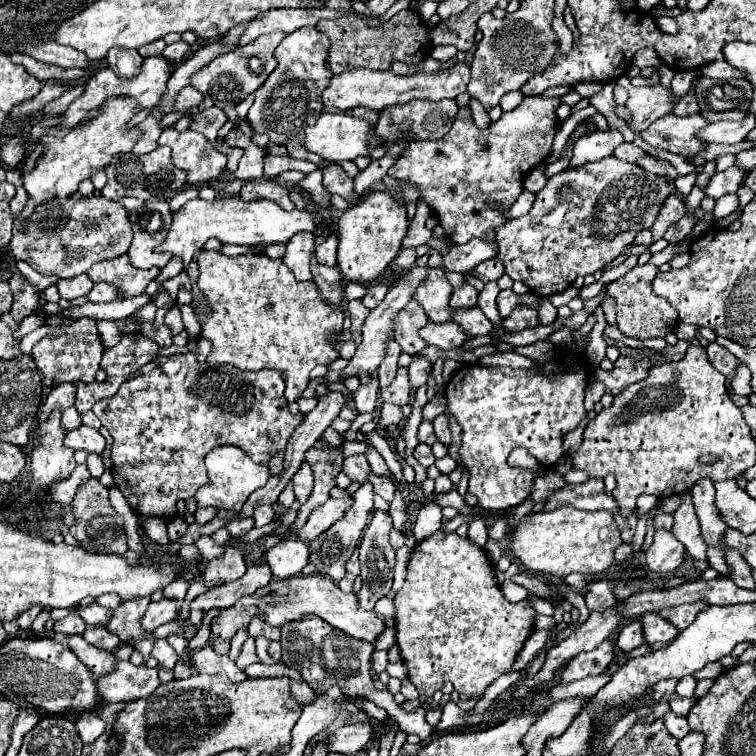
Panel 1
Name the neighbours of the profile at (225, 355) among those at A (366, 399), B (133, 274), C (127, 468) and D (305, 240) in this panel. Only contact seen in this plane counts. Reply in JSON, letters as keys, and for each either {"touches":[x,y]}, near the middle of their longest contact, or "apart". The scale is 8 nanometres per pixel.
{"A":"apart","B":"apart","C":{"touches":[243,369]},"D":{"touches":[294,274]}}

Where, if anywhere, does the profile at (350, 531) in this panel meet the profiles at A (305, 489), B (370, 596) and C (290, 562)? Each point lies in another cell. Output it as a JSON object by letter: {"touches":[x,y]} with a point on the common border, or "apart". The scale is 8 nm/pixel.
{"A":"apart","B":{"touches":[363,531]},"C":{"touches":[309,553]}}

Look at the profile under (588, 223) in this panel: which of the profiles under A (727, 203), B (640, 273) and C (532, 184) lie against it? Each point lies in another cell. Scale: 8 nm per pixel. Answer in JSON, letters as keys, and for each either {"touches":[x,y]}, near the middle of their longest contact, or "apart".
{"A":"apart","B":"apart","C":{"touches":[542,188]}}

